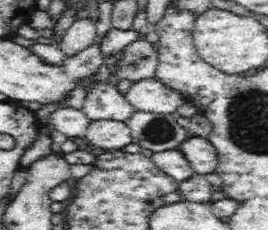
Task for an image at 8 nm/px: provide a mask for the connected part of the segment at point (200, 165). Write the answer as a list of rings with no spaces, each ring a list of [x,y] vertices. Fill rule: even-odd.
[[[191,135],[181,146],[178,146],[178,150],[197,174],[205,175],[216,172],[218,155],[206,138]]]

